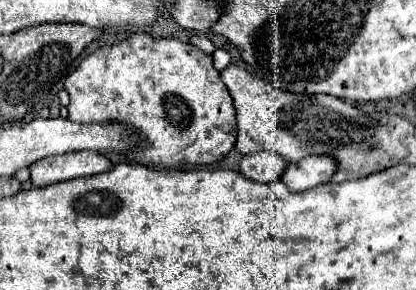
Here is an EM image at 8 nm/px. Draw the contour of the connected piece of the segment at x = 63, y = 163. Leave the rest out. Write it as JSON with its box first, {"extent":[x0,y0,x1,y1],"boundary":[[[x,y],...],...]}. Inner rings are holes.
{"extent":[29,151,113,187],"boundary":[[[75,151],[45,157],[29,167],[33,187],[47,187],[55,183],[63,183],[77,177],[97,175],[111,169],[113,163],[109,157],[99,155],[95,151]]]}

